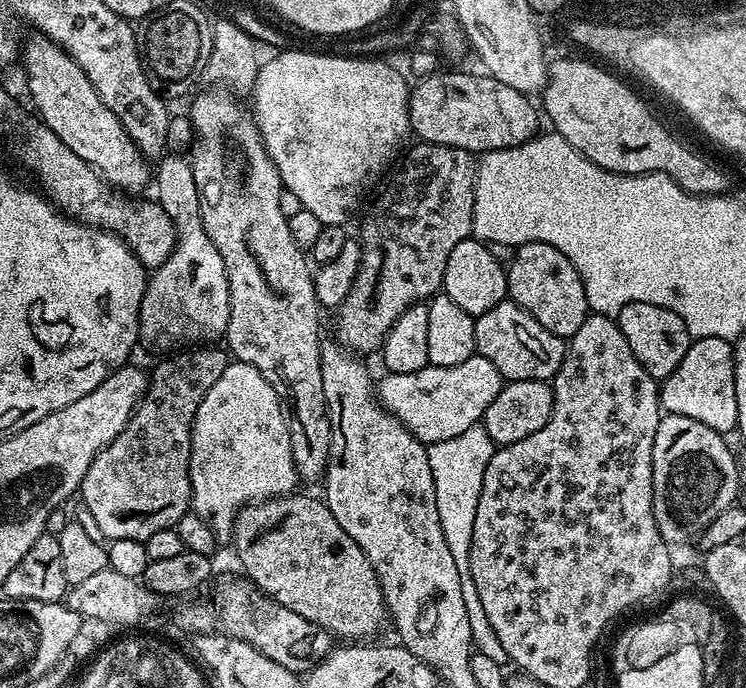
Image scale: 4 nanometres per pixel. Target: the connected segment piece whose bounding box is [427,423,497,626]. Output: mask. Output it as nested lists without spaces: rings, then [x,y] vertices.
[[[479,423],[470,426],[466,434],[458,438],[446,438],[446,442],[427,445],[427,449],[430,470],[434,474],[438,518],[442,522],[442,534],[446,534],[446,546],[450,546],[450,555],[458,565],[458,578],[462,578],[462,598],[466,605],[466,614],[473,626],[484,626],[488,623],[486,610],[482,610],[482,598],[478,598],[478,586],[474,586],[474,578],[468,569],[468,559],[474,534],[474,514],[478,514],[478,498],[482,494],[482,478],[497,445],[492,443],[483,423]]]

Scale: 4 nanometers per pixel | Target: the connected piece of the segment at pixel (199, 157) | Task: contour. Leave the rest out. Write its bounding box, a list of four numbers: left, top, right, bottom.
[190,90,330,481]

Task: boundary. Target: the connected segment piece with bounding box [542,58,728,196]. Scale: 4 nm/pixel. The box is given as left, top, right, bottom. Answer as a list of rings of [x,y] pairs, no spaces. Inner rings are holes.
[[[591,59],[586,60],[552,60],[548,70],[548,82],[542,89],[544,108],[548,111],[551,127],[578,154],[594,162],[602,170],[617,172],[619,176],[645,176],[648,172],[664,172],[682,190],[695,196],[715,196],[723,193],[728,184],[724,172],[715,168],[708,160],[703,160],[696,152],[691,152],[680,140],[675,140],[668,133],[668,128],[648,109],[648,104],[635,92],[634,87],[605,70]]]

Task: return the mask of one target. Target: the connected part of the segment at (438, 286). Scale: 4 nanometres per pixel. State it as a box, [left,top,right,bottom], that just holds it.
[334,142,477,354]

